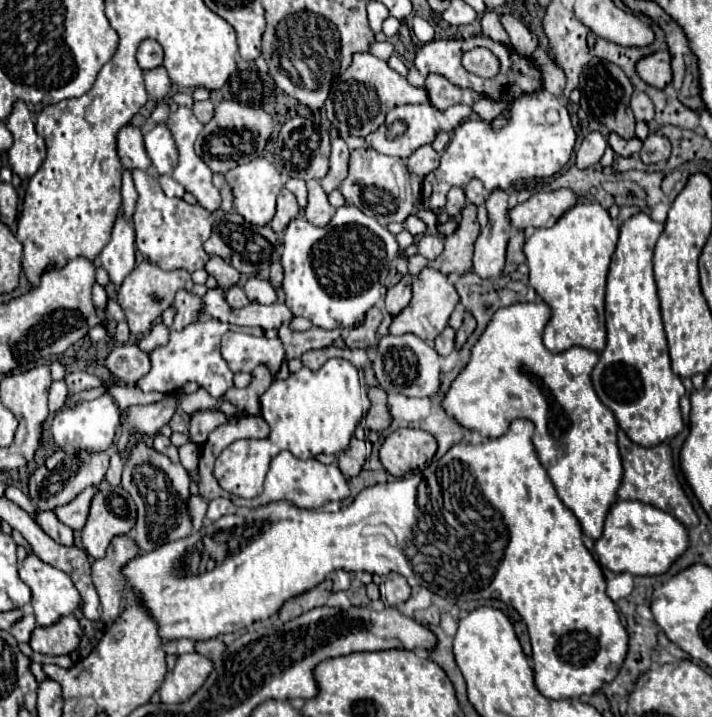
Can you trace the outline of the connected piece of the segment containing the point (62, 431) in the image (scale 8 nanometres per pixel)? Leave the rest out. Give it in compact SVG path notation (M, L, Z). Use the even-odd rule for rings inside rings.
M103 393L93 401L83 401L83 403L77 403L75 407L63 407L53 419L51 435L59 447L71 445L75 449L97 453L97 451L105 451L113 443L119 423L121 423L121 411L119 411L117 403L113 401L111 395ZM103 431L105 431L105 435L103 435ZM107 431L113 431L113 435L107 435Z

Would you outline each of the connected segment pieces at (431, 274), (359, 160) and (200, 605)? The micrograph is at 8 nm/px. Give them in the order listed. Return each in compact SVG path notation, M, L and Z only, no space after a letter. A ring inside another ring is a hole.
M425 267L419 277L413 279L411 283L413 287L413 299L411 303L393 319L389 333L391 335L403 335L403 333L413 333L419 339L431 343L445 327L449 321L449 315L453 313L455 305L459 303L459 293L455 291L455 287L449 283L447 275L443 275L439 269L433 267Z
M357 149L351 153L349 175L339 187L345 201L375 217L383 227L389 223L403 223L413 213L413 195L409 185L407 161L401 157L387 157L375 149Z
M515 419L511 423L509 431L497 439L487 439L479 445L461 441L459 445L453 445L439 461L429 463L429 467L425 467L425 471L414 470L391 483L377 483L373 487L365 487L349 507L339 509L335 513L301 509L301 507L293 505L291 501L273 501L273 503L261 505L257 509L251 509L247 513L241 513L241 515L235 513L235 515L221 517L219 521L203 527L201 531L197 531L185 539L165 543L155 551L135 557L133 561L129 561L125 565L123 573L127 575L129 587L133 587L139 593L139 597L143 599L151 617L157 621L159 633L161 633L163 641L167 643L171 639L195 639L195 641L213 639L217 635L225 635L225 633L239 631L241 627L249 627L255 621L265 621L273 613L277 613L285 601L289 601L291 597L299 597L299 593L307 593L307 589L313 589L315 585L323 583L325 577L335 569L343 569L343 571L351 571L351 573L369 571L373 575L387 575L387 573L395 571L407 579L415 577L419 585L423 585L439 595L445 593L447 597L453 597L457 601L499 599L499 601L511 605L523 617L523 621L529 629L529 637L531 637L531 645L533 645L537 689L549 699L571 699L571 697L581 697L581 695L593 695L597 689L601 689L605 683L611 683L617 677L617 673L625 661L627 649L629 649L629 645L627 645L629 637L627 637L627 629L623 627L623 623L619 619L615 603L605 593L603 571L601 571L599 563L593 559L593 555L589 553L589 549L583 545L583 531L581 531L577 517L571 513L571 509L567 509L561 503L547 471L539 463L539 457L535 453L533 441L531 441L533 429L535 429L535 425L531 421ZM365 525L381 525L385 529L383 529L383 533L365 535Z

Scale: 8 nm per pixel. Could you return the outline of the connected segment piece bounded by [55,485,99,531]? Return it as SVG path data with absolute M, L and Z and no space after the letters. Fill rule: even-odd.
M91 485L87 487L83 493L79 493L77 499L73 499L71 503L63 505L63 507L57 507L55 509L55 515L59 517L61 523L69 525L71 529L75 531L81 531L87 523L87 513L89 513L89 505L91 505L91 499L93 495L99 491L99 487Z

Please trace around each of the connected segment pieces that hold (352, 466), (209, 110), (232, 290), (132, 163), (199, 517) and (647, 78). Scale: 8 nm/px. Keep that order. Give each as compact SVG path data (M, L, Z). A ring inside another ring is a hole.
M351 439L351 445L345 453L339 455L339 469L347 475L347 477L357 477L363 469L363 463L367 459L367 447L369 442L366 440Z
M207 99L207 101L195 101L193 113L195 113L195 117L197 117L201 123L207 123L207 121L211 121L211 117L215 115L215 103L213 103L211 99Z
M239 285L229 287L225 293L227 293L227 303L229 303L233 309L241 309L241 307L249 305L249 299L247 299L247 295L243 293L243 289L241 289Z
M127 125L119 131L117 135L117 149L119 149L119 157L125 169L133 171L133 169L149 169L151 161L147 157L147 151L143 147L143 135L141 129Z
M191 495L191 499L189 499L189 513L191 513L191 519L193 519L195 529L201 529L201 523L203 523L205 513L207 513L207 503L205 503L205 499Z
M657 51L657 53L641 59L637 63L637 73L647 85L651 85L655 89L665 89L673 79L669 51Z

